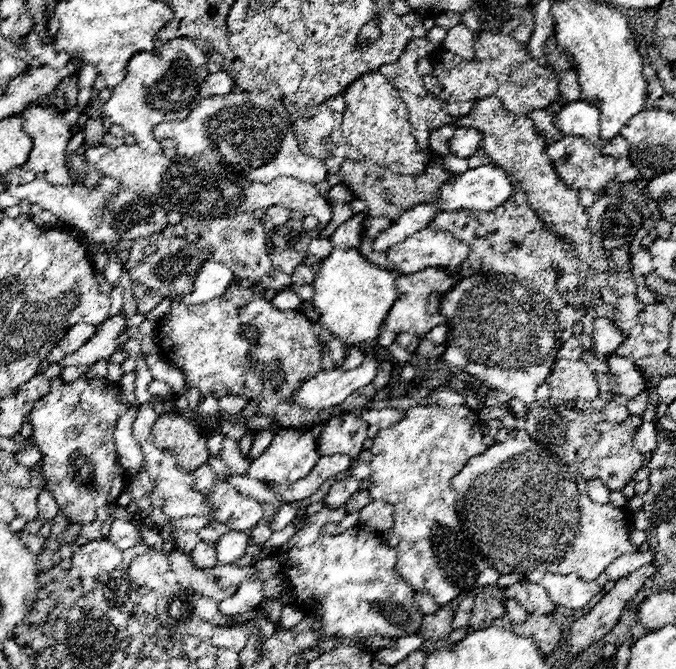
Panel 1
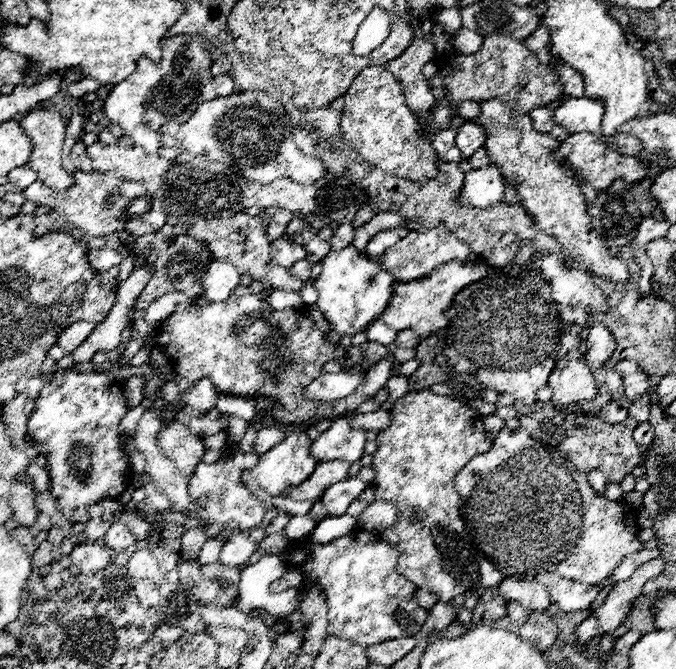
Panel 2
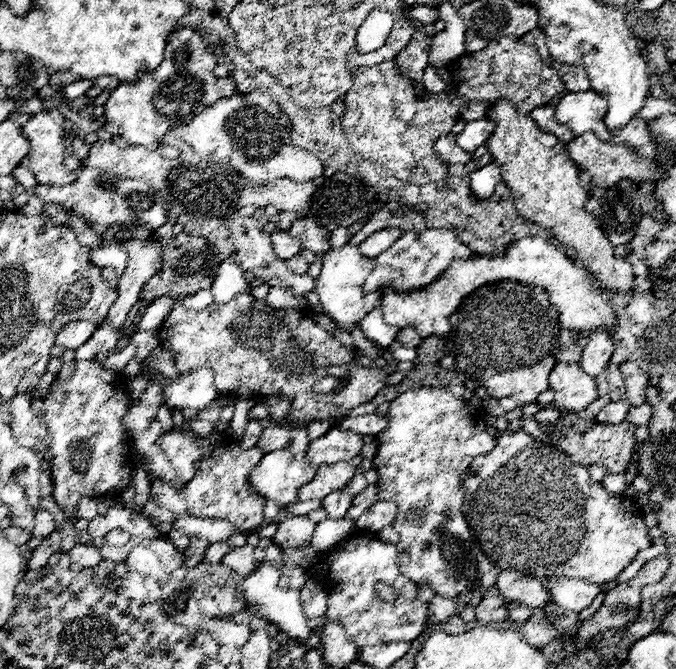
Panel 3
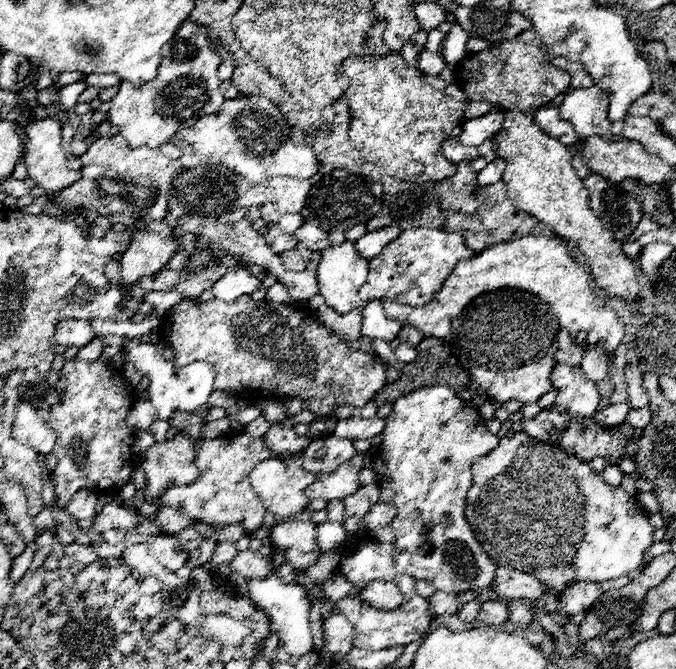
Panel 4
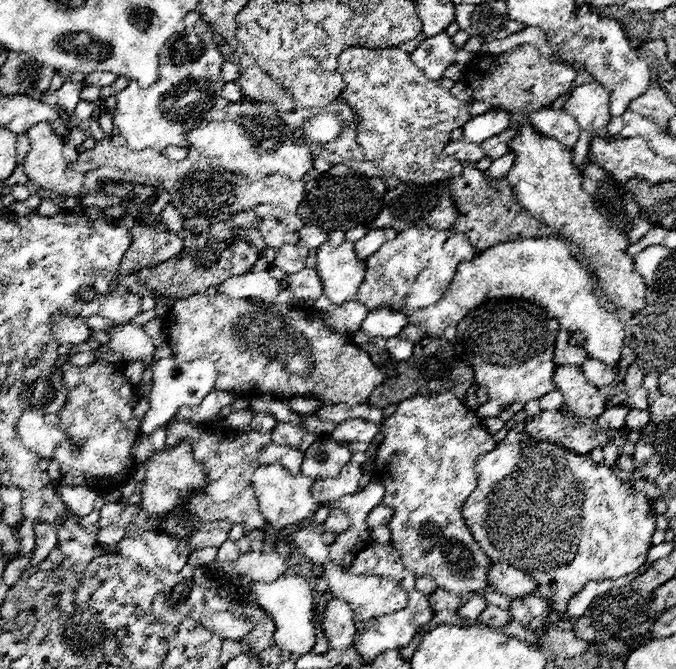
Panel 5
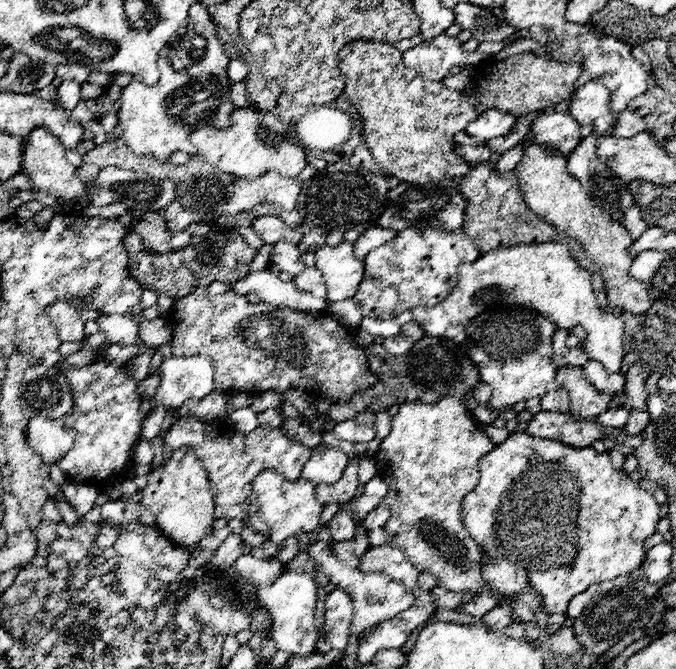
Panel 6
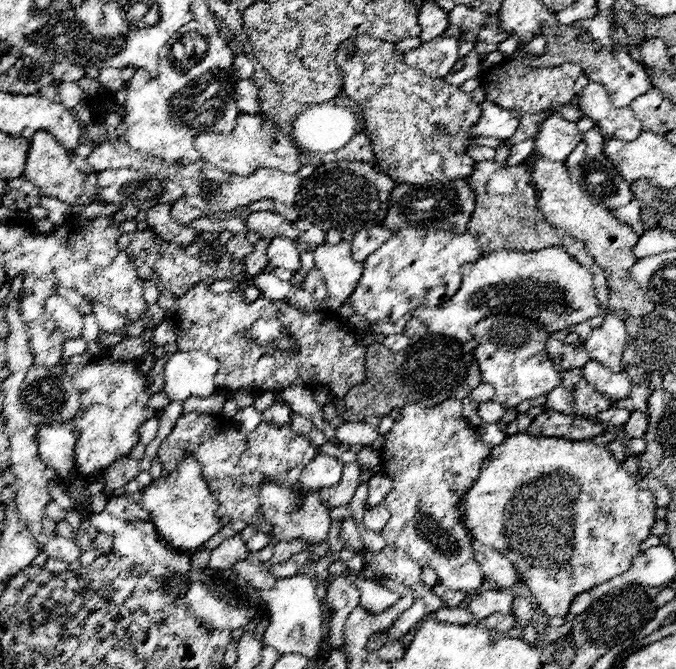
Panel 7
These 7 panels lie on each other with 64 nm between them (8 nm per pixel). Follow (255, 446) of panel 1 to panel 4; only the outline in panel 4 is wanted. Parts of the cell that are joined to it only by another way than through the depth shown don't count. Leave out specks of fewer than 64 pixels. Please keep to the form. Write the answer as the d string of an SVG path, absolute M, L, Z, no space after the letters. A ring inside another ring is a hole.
M272 424L268 428L268 432L264 434L266 448L270 448L272 452L280 452L280 454L290 454L290 452L296 452L296 450L304 450L312 440L312 436L298 438L292 428L286 428L286 426L280 426L280 424Z

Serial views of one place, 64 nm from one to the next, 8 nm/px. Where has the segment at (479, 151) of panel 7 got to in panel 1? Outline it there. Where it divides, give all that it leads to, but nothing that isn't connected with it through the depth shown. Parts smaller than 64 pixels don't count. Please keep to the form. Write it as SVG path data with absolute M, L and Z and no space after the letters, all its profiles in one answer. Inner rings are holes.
M452 126L434 128L434 130L430 132L430 148L436 150L436 154L446 156L446 154L448 154L446 142L448 142L448 138L452 138L452 136L454 136L454 128L452 128Z

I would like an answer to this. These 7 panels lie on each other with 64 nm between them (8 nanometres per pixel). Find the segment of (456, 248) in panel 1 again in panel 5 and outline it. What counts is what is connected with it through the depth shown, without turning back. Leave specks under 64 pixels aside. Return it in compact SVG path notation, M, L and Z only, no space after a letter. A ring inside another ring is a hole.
M408 228L398 232L398 236L392 242L386 242L372 258L366 260L366 278L358 290L358 302L364 304L368 310L374 310L376 306L382 308L424 308L434 302L438 302L450 286L452 276L456 272L456 266L464 260L472 260L476 256L476 250L470 246L468 238L464 234L456 234L452 230L436 230L436 228Z

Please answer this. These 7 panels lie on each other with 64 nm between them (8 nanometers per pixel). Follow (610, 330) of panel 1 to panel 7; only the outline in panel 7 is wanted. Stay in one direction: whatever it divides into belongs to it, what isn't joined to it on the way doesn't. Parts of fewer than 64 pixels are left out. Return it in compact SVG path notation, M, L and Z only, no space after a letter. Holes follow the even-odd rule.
M590 360L588 366L582 368L582 372L590 386L594 386L602 394L608 394L612 400L626 398L630 392L630 378L626 372L618 372L618 374L608 372L608 368L604 368L600 362L594 360Z

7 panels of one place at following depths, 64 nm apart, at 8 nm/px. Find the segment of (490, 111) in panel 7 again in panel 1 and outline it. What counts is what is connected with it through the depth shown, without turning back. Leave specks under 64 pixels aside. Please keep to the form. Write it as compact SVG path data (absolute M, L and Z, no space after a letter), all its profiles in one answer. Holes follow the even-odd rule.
M456 128L448 140L448 150L458 158L468 158L480 148L480 132L474 128Z

